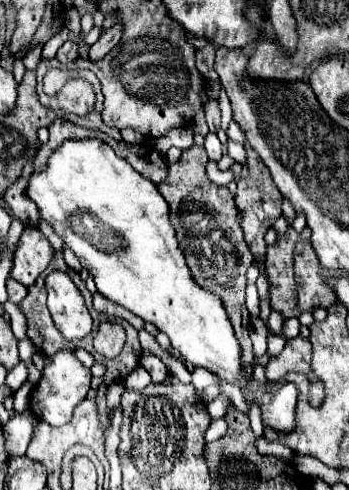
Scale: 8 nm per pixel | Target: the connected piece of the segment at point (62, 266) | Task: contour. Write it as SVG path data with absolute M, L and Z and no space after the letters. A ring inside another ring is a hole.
M55 252L55 256L53 256L53 260L51 260L51 264L49 266L53 266L55 270L63 270L63 272L67 272L69 276L73 276L73 280L81 280L79 278L79 274L75 272L75 270L71 270L67 264L65 264L65 260L63 260L63 254L61 252Z

